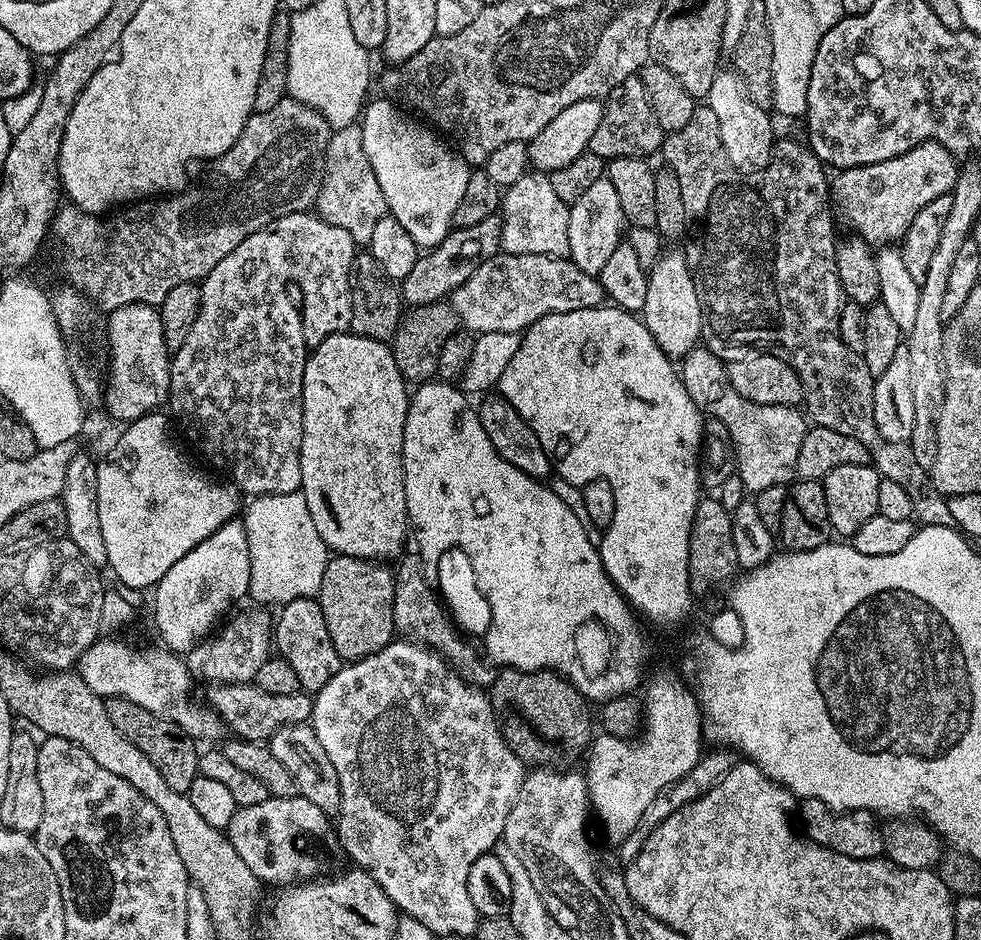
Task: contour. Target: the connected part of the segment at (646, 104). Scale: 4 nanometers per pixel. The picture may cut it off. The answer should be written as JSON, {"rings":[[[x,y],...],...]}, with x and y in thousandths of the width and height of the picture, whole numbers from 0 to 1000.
{"rings":[[[651,80],[638,83],[626,91],[626,96],[621,98],[615,107],[616,120],[614,130],[610,130],[610,138],[606,138],[606,147],[601,147],[599,161],[604,162],[607,166],[612,166],[617,172],[626,168],[653,168],[664,167],[664,162],[672,163],[677,152],[678,141],[663,113],[663,104],[659,98],[659,91],[652,86]]]}

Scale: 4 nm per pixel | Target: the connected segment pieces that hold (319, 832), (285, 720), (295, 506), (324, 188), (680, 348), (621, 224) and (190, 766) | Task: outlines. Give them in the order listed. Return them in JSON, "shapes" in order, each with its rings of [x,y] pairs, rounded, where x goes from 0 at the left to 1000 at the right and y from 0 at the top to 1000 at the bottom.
{"shapes":[[[[305,845],[300,847],[274,846],[271,853],[263,853],[261,857],[242,859],[241,865],[230,882],[232,895],[243,904],[247,917],[259,926],[266,938],[293,943],[303,938],[316,936],[327,931],[330,918],[334,915],[334,906],[344,905],[345,890],[335,865],[329,864],[320,853],[316,853]]],[[[259,726],[220,728],[211,748],[224,763],[229,776],[246,787],[265,787],[276,784],[281,776],[293,770],[308,770],[318,765],[319,741],[307,734],[300,738],[275,738]]],[[[309,522],[263,528],[254,536],[257,537],[254,538],[253,546],[248,546],[247,552],[253,569],[255,594],[257,595],[256,637],[261,637],[260,641],[265,645],[275,645],[273,643],[288,645],[304,636],[325,635],[328,611],[336,595],[336,584],[328,577],[324,564],[320,564],[320,551],[316,551],[316,543],[312,543],[312,530]]],[[[363,132],[341,137],[331,153],[330,190],[326,194],[320,221],[332,236],[349,240],[365,262],[374,262],[377,249],[381,249],[381,240],[385,240],[385,232],[396,226],[389,198],[385,198],[385,189],[373,168],[373,160],[369,160],[369,143]]],[[[674,267],[660,286],[659,317],[654,339],[659,351],[671,364],[682,381],[696,381],[703,371],[715,365],[718,351],[718,331],[707,304],[707,296],[696,267]]],[[[613,189],[580,220],[579,272],[587,280],[589,287],[597,287],[602,294],[611,295],[614,283],[618,283],[622,270],[626,270],[626,262],[634,259],[637,247],[638,235],[634,215],[630,215],[630,202],[626,194]]],[[[123,740],[109,741],[106,750],[112,768],[116,768],[116,772],[120,772],[123,781],[133,785],[133,789],[137,789],[137,794],[141,794],[141,798],[145,798],[145,802],[149,802],[149,806],[157,811],[157,815],[161,815],[161,823],[169,828],[174,838],[191,845],[194,840],[194,832],[198,832],[198,828],[204,820],[204,805],[202,796],[196,793],[199,791],[197,784],[190,782],[175,766],[165,764]]]]}

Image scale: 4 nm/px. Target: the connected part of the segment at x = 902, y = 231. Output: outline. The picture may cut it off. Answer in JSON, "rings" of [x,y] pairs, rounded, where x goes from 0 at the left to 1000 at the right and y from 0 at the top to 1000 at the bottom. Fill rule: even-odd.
{"rings":[[[945,149],[903,172],[855,180],[847,193],[846,209],[872,250],[889,262],[905,262],[917,257],[913,255],[925,249],[941,221],[969,205],[978,184],[976,167],[956,150]]]}

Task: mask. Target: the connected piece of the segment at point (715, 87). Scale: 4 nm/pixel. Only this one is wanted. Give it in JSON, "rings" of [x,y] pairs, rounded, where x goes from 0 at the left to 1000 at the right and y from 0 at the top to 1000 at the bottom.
{"rings":[[[731,76],[720,103],[720,114],[728,117],[728,122],[732,126],[732,138],[738,157],[737,166],[755,183],[772,183],[775,179],[781,178],[789,165],[784,116],[778,111],[768,109],[765,100],[758,95],[758,87],[754,84],[753,77],[738,76]]]}

